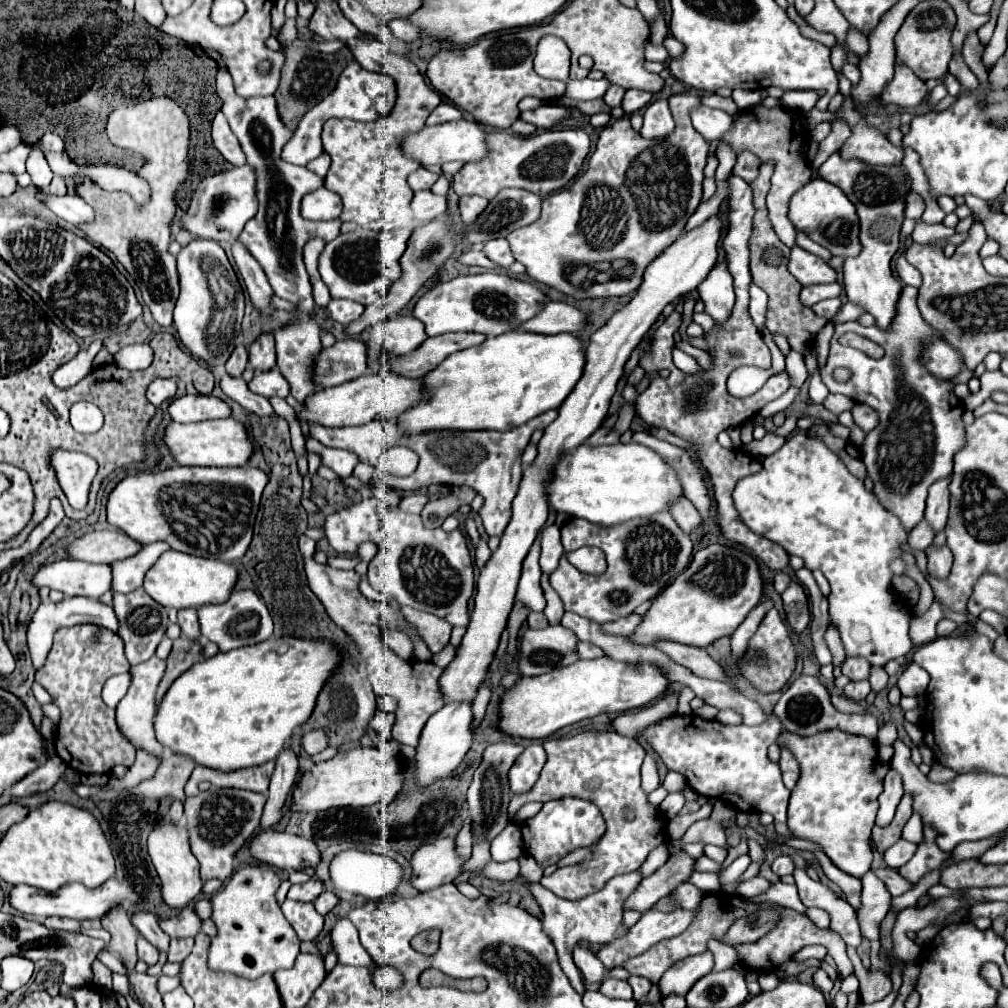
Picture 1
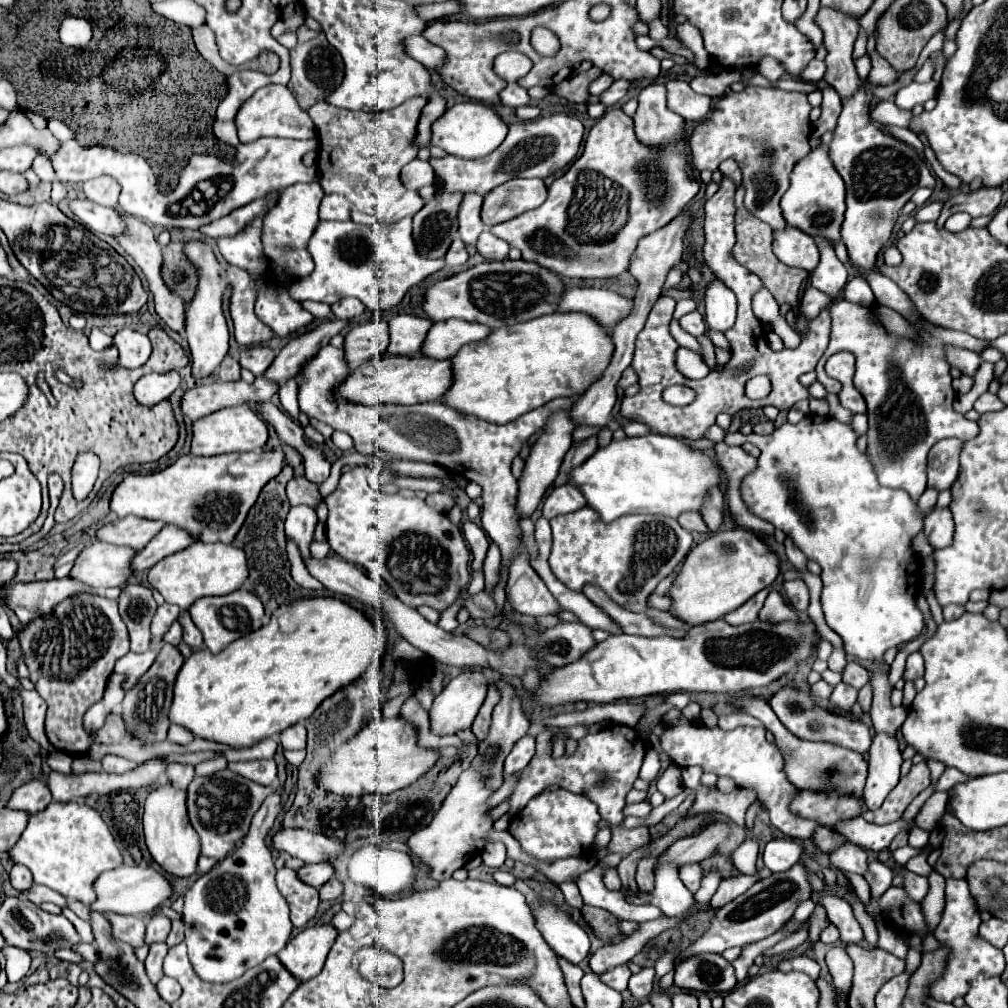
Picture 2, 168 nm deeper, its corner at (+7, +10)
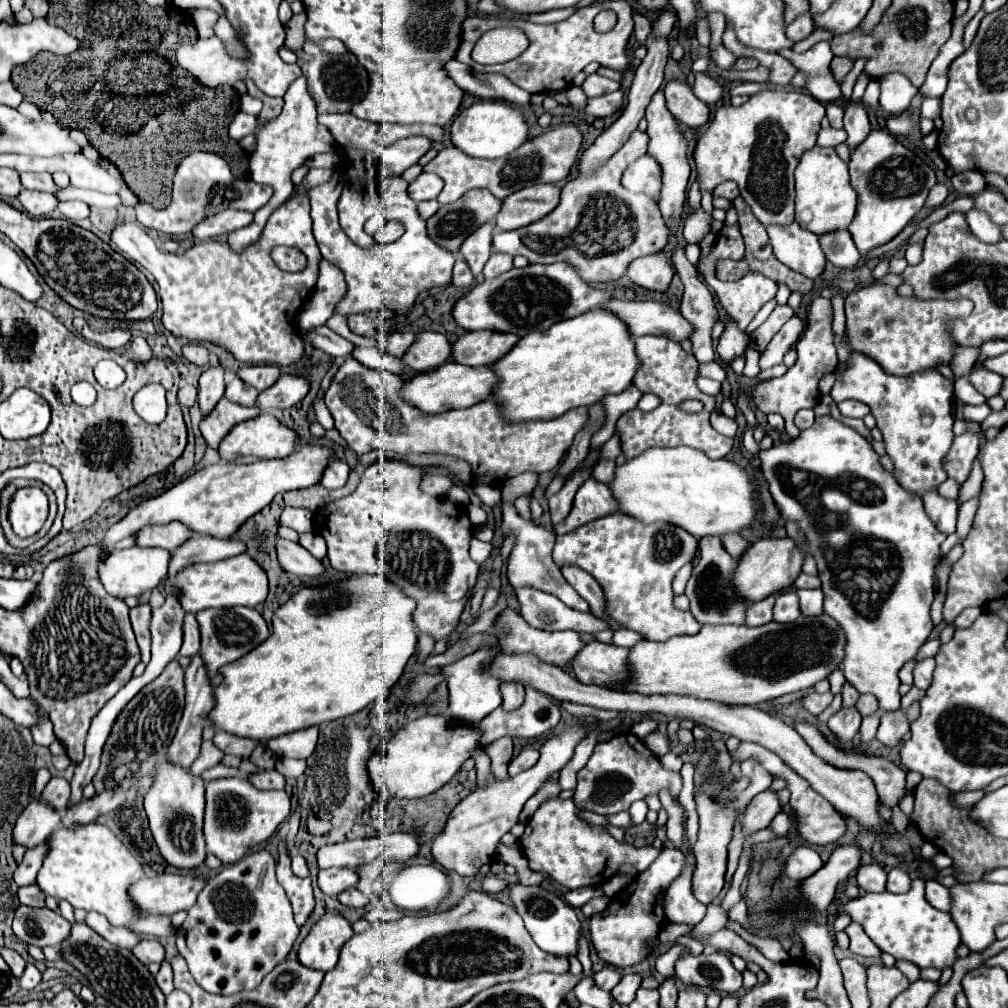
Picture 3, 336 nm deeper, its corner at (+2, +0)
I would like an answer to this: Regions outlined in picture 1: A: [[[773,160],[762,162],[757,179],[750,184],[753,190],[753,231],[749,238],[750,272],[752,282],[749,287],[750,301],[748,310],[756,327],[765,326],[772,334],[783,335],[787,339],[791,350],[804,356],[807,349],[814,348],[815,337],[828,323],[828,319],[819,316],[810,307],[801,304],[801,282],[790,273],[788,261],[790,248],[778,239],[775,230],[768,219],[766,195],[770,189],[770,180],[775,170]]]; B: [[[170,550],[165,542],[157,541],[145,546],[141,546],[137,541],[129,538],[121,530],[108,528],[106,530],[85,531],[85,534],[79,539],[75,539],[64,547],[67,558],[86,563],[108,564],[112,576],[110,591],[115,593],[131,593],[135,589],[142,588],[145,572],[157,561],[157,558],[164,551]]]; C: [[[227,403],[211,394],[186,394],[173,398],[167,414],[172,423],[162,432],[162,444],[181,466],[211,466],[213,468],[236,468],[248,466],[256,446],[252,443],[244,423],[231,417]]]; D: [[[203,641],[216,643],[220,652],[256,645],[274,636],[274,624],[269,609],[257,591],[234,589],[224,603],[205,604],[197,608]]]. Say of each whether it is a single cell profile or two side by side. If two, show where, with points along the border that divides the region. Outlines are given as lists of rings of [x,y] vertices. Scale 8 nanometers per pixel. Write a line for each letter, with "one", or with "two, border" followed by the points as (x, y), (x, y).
A: two, border (751, 282), (754, 282), (767, 296), (764, 324)
B: two, border (142, 547), (125, 558), (112, 560), (107, 563)
C: two, border (230, 416), (186, 423), (172, 422)
D: one

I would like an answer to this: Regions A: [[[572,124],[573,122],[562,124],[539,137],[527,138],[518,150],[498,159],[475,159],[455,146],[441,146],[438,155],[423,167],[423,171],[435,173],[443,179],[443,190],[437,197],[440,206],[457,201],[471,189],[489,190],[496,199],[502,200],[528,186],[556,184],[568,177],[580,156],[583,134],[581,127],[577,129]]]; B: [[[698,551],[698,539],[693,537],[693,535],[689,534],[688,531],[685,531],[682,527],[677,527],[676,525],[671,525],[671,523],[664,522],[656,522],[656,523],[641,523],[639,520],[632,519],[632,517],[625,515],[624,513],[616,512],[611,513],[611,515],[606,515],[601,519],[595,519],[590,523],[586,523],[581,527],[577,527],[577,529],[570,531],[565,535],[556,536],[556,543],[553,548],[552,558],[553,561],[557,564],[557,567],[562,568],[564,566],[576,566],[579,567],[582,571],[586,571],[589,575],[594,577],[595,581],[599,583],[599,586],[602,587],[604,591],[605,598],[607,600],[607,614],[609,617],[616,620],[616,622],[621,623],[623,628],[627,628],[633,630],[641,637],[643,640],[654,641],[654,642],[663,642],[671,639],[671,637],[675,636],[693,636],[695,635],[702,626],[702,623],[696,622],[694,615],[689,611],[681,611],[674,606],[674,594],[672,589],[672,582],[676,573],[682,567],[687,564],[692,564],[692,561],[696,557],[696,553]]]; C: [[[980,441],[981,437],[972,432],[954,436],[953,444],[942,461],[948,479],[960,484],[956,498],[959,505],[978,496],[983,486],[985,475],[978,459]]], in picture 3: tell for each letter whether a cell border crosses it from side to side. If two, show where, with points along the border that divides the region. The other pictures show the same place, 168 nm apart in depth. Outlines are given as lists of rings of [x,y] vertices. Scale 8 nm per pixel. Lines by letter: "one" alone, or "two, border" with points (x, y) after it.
A: one
B: one
C: two, border (977, 453), (972, 461), (971, 470), (967, 478), (960, 484)

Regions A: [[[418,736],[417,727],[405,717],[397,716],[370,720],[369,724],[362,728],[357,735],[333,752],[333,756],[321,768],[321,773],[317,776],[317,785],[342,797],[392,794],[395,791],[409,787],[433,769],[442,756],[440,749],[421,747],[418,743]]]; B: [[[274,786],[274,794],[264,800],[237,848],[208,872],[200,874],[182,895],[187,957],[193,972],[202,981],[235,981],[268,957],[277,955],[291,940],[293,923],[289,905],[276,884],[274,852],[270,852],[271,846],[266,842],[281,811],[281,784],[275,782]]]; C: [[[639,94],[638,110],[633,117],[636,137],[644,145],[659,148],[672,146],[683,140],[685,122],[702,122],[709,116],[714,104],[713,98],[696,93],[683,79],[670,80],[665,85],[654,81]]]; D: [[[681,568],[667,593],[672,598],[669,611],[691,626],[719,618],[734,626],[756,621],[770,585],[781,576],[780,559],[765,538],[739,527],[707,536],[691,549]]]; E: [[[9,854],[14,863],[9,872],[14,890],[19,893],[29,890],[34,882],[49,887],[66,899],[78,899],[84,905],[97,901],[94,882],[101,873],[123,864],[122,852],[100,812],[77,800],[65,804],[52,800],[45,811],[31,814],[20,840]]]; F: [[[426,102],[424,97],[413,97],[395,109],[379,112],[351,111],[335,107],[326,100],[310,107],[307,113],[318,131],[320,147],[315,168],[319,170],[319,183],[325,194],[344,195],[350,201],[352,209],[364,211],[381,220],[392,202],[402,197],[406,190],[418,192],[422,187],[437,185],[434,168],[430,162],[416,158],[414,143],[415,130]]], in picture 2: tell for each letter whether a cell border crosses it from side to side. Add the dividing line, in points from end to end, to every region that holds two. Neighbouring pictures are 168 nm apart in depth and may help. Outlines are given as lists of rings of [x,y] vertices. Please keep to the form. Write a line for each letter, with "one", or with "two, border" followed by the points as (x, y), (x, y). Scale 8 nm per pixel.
A: one
B: one
C: two, border (665, 85), (667, 105), (685, 121)
D: two, border (768, 588), (763, 587), (740, 606), (722, 617)
E: two, border (14, 863), (23, 864), (31, 873), (33, 881)
F: two, border (415, 157), (401, 169), (399, 174), (401, 184), (407, 189)

